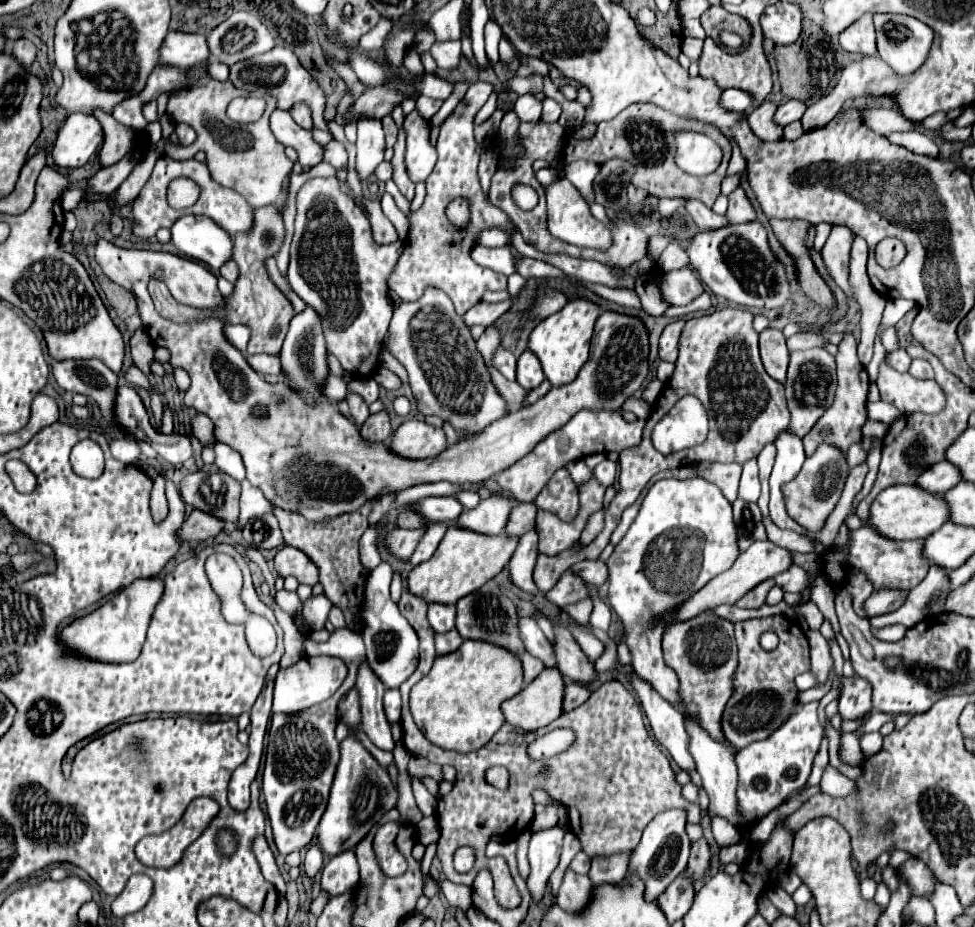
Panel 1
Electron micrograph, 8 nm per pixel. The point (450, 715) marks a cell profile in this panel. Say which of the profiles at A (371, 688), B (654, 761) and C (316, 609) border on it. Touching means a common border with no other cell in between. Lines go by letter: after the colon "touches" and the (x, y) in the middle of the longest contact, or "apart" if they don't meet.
A: apart
B: touches (418, 726)
C: apart

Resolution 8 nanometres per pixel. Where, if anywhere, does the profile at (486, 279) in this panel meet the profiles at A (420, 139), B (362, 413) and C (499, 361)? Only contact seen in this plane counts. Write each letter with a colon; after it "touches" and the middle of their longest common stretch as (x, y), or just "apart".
A: touches (435, 163)
B: apart
C: apart

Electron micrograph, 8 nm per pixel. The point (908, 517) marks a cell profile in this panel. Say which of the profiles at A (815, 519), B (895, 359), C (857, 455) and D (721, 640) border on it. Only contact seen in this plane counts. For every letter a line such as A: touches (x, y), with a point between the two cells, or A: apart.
A: apart
B: apart
C: apart
D: apart

